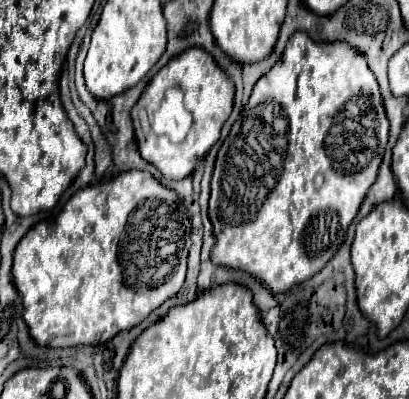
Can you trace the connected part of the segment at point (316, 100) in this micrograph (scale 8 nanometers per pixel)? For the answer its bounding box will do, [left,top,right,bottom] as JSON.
[208,32,388,292]

